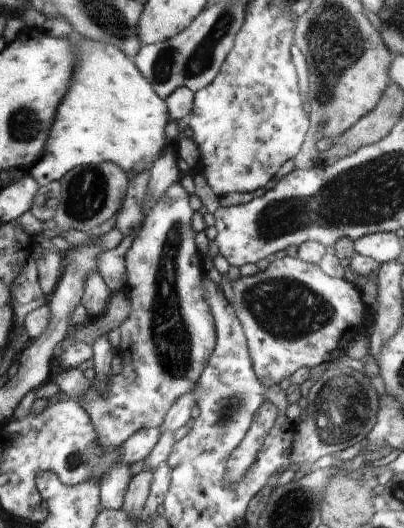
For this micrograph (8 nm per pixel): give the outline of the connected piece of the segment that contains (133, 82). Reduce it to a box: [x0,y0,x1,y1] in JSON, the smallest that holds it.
[31,33,170,187]

